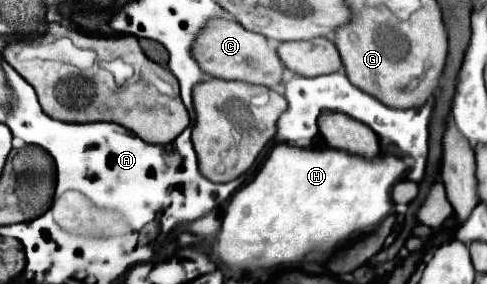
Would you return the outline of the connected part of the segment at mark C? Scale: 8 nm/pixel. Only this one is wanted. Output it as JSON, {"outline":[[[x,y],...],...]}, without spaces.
{"outline":[[[210,19],[210,23],[206,25],[206,31],[202,31],[202,35],[198,35],[198,43],[194,43],[194,57],[198,57],[200,67],[212,77],[246,81],[246,83],[264,85],[270,89],[272,87],[278,89],[282,85],[282,75],[286,71],[286,67],[278,59],[276,47],[272,53],[272,45],[264,35],[246,31],[234,19]]]}

